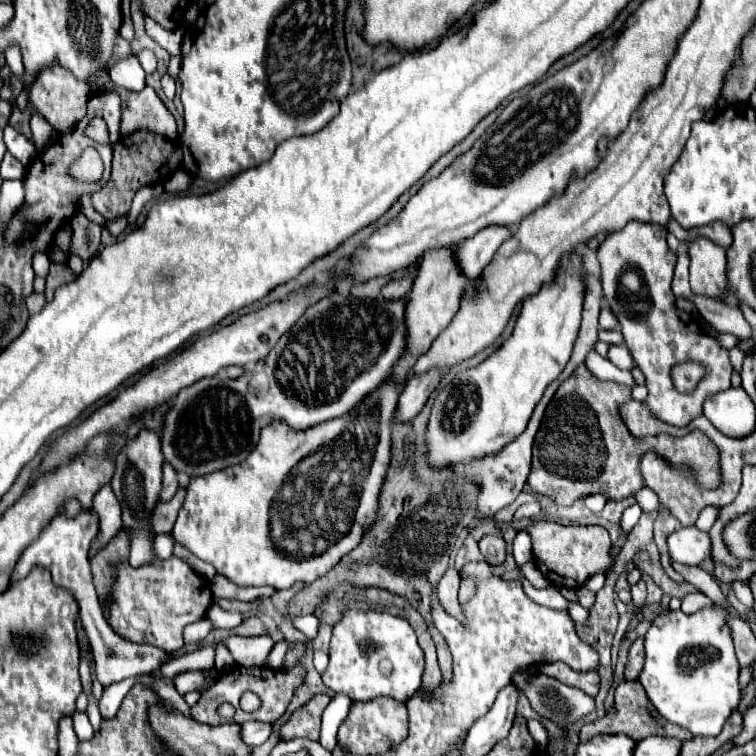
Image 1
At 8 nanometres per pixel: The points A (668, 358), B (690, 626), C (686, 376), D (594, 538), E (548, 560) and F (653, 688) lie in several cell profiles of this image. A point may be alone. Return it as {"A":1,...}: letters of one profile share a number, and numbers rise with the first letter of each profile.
{"A":1,"B":2,"C":3,"D":4,"E":4,"F":2}

